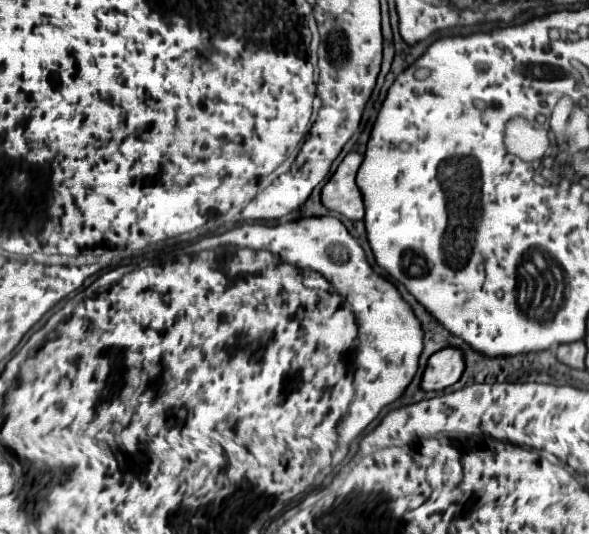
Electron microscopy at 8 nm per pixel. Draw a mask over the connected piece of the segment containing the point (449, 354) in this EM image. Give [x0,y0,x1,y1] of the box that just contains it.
[420,348,464,392]

